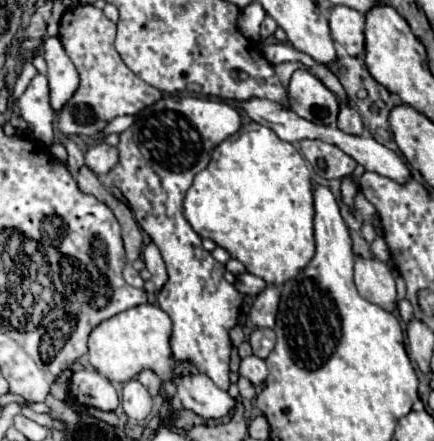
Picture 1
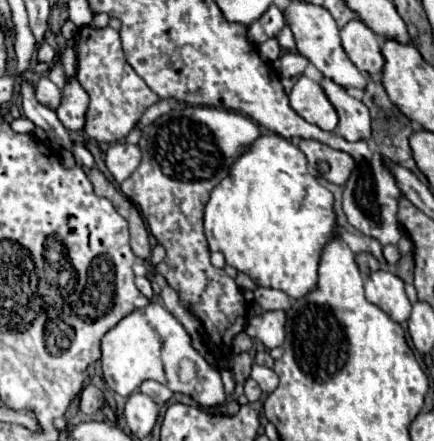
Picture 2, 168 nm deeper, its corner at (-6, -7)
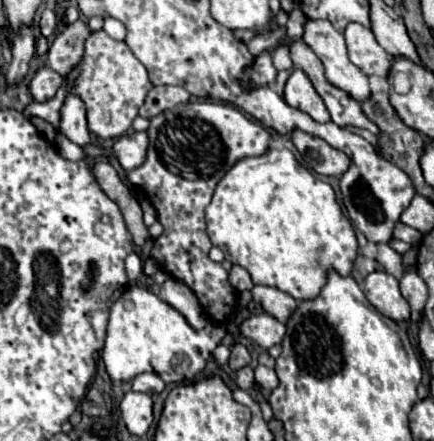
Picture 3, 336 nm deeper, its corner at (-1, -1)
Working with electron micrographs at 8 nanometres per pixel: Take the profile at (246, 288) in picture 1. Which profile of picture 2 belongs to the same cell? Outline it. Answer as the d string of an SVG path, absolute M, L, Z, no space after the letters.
M258 287L254 291L254 299L256 303L264 309L264 311L288 311L288 307L292 305L290 297L284 293L284 291L278 291L278 289L264 289L264 287Z

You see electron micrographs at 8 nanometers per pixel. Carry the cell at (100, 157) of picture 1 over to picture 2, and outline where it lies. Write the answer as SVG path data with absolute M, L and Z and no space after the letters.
M124 141L114 143L106 151L106 159L104 161L106 161L106 167L110 169L110 173L114 175L114 179L118 183L122 183L140 165L140 147L124 143Z

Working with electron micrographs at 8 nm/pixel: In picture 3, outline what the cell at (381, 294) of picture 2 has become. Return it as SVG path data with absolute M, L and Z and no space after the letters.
M373 271L363 281L363 291L369 303L393 321L409 319L409 305L401 295L399 281L387 271Z

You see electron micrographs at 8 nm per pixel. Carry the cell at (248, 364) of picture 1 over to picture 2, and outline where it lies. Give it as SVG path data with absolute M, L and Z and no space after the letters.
M254 365L252 367L252 375L250 375L264 393L272 393L276 387L278 387L278 375L268 369L268 367L262 367L262 365Z

